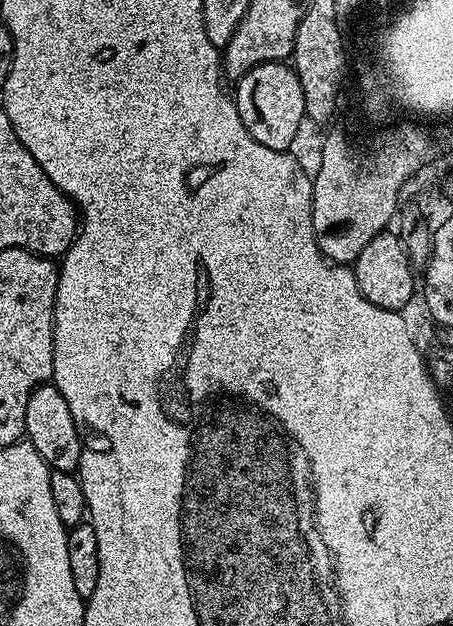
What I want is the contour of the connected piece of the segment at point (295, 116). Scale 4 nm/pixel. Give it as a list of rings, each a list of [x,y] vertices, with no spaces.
[[[286,62],[260,64],[244,73],[236,87],[238,93],[235,91],[232,99],[238,105],[238,113],[248,134],[252,134],[260,146],[268,146],[268,150],[287,151],[301,120],[307,117],[304,90],[293,67]]]

